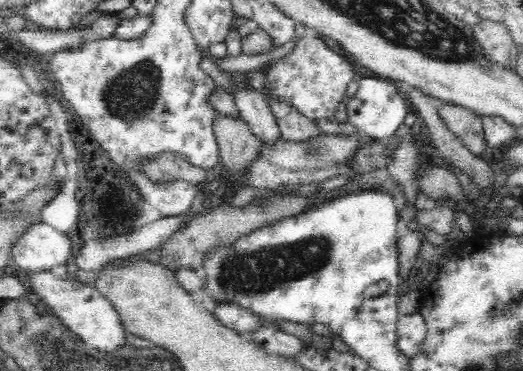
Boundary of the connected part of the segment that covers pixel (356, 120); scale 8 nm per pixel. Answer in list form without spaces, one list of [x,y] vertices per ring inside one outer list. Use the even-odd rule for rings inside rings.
[[[363,77],[359,81],[356,93],[348,98],[348,103],[342,106],[348,115],[348,121],[357,127],[360,133],[386,141],[395,135],[398,126],[404,121],[405,115],[410,111],[406,97],[400,91],[400,86],[395,86],[385,79]]]

